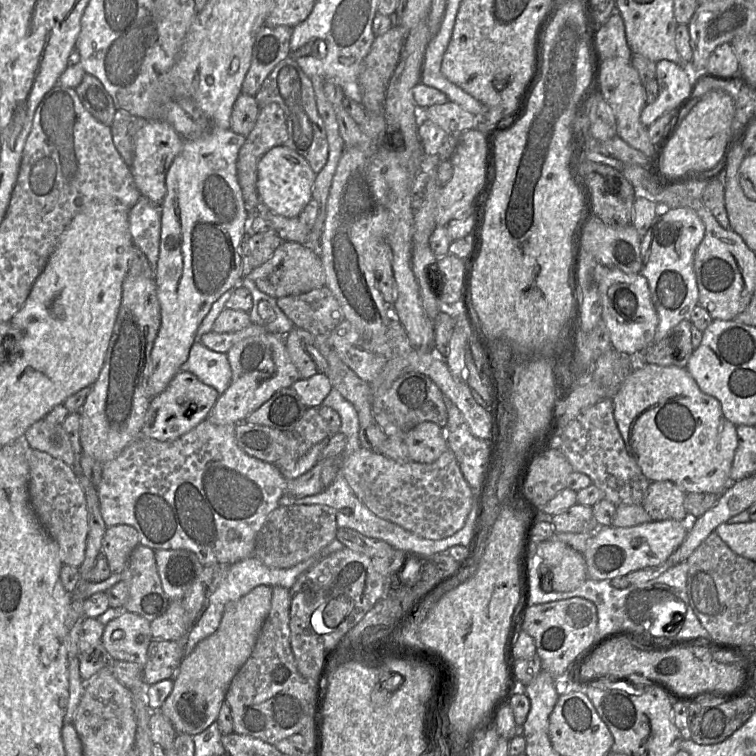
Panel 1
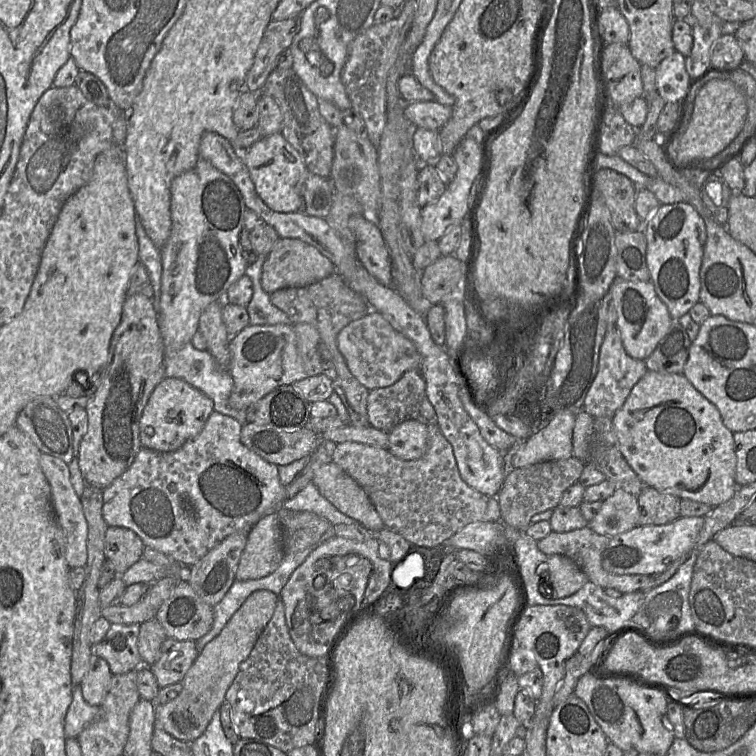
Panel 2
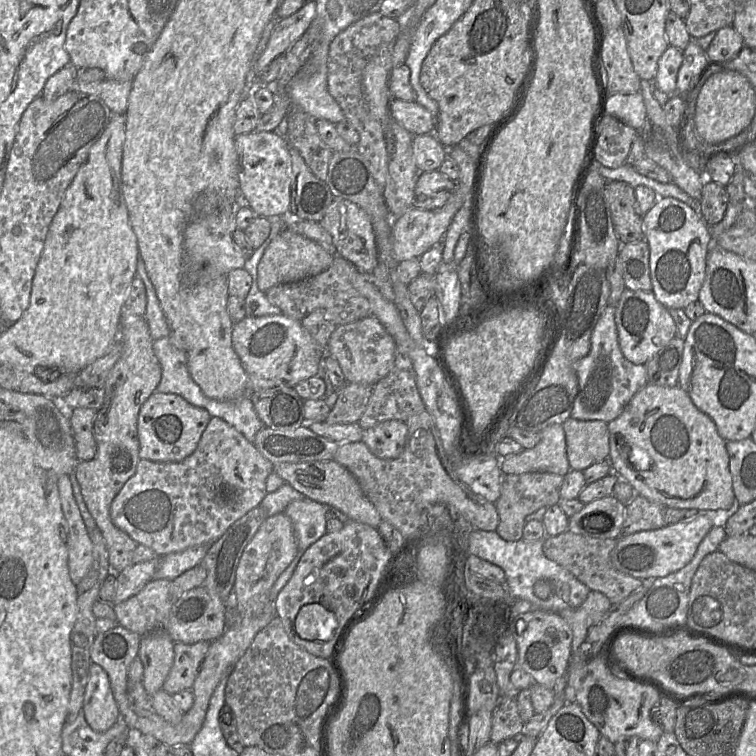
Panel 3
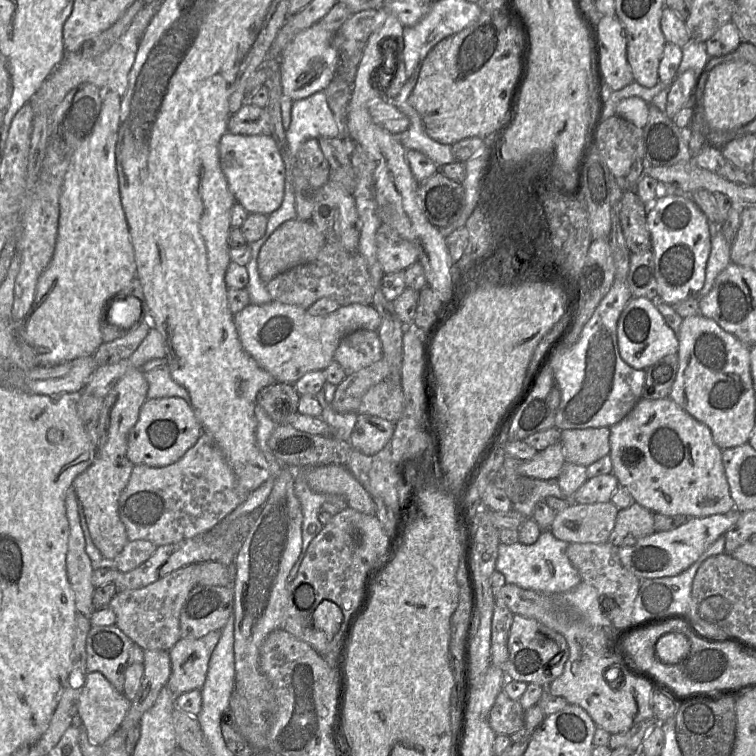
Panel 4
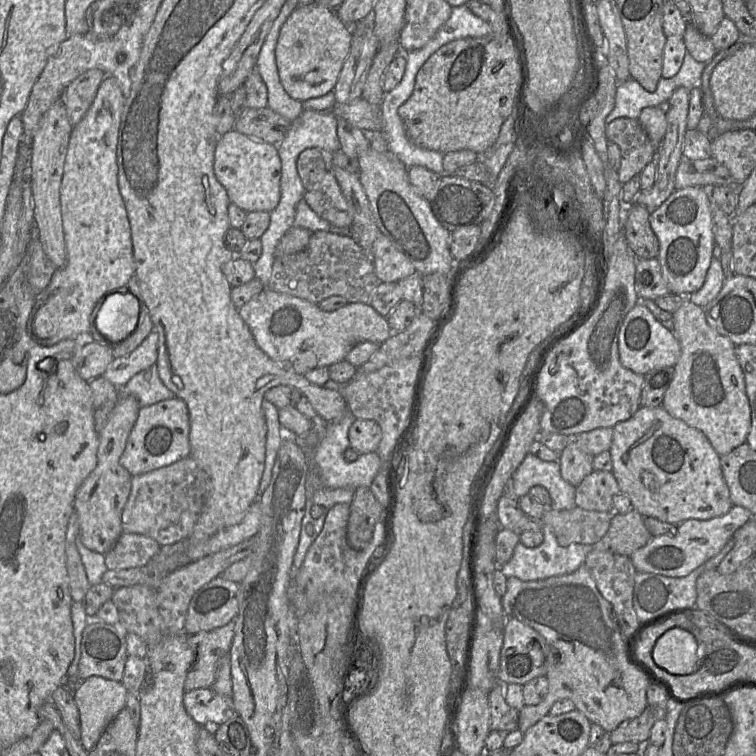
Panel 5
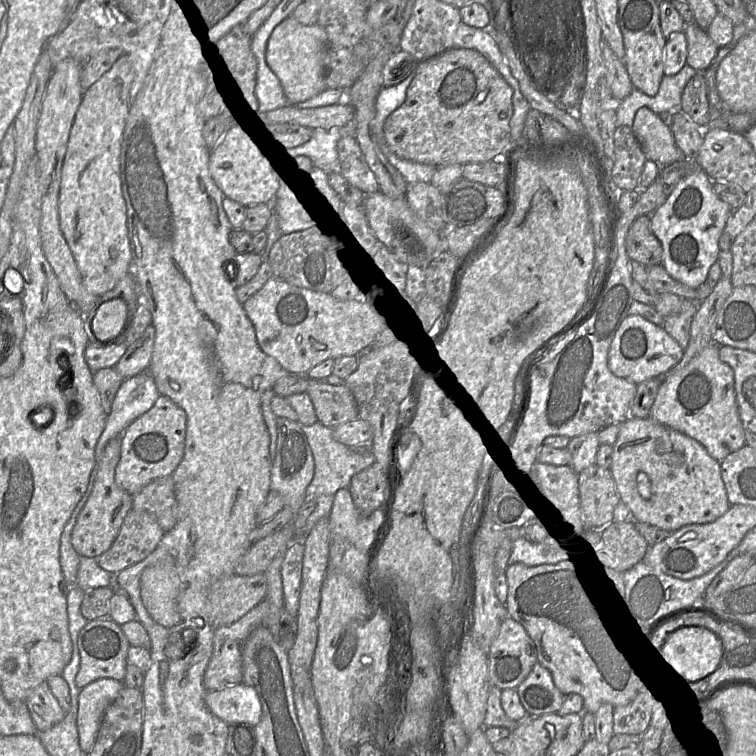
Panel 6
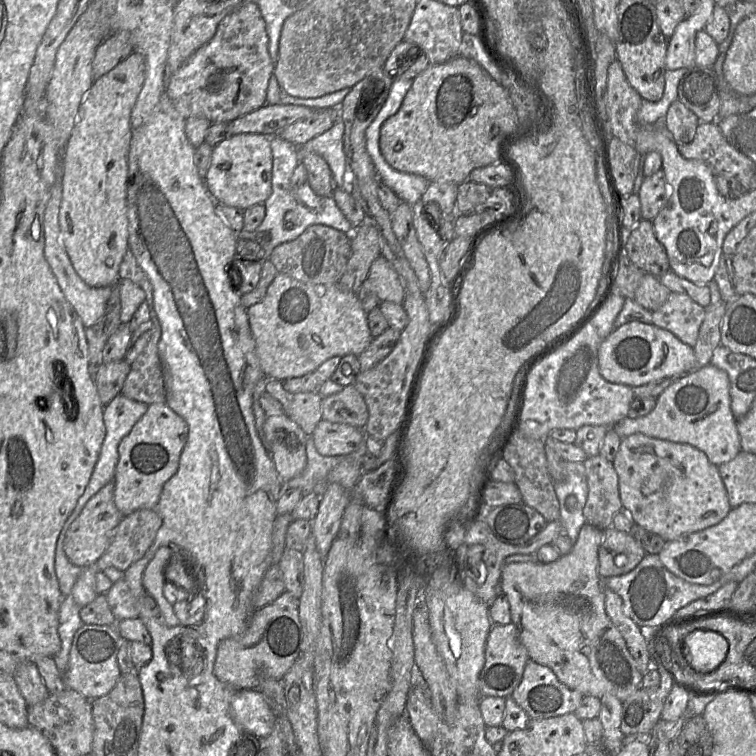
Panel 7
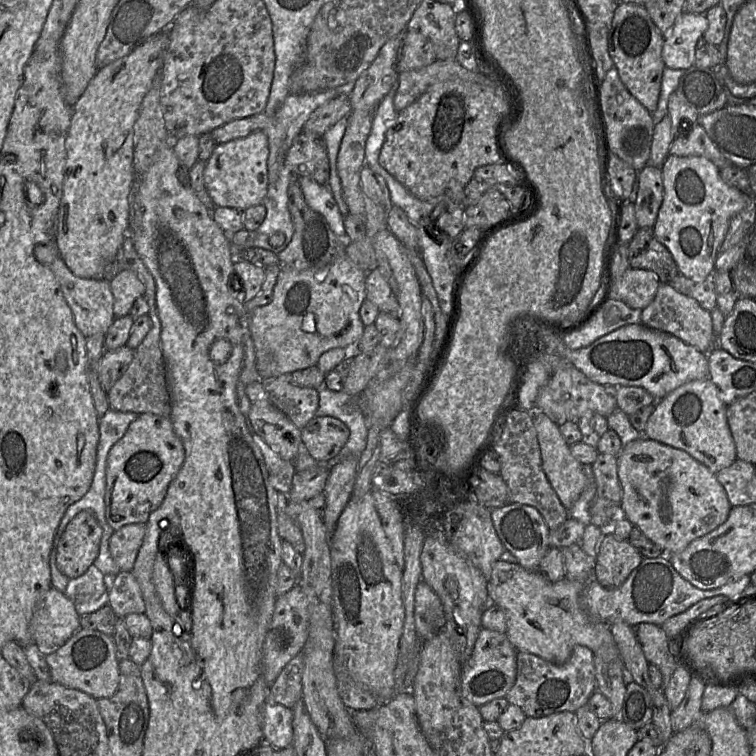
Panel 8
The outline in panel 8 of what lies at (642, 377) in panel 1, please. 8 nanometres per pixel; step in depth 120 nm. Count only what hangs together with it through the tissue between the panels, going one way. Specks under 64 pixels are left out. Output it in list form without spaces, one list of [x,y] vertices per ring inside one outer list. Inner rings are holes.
[[[643,437],[641,439],[634,440],[627,445],[625,445],[619,455],[617,456],[618,464],[618,479],[622,488],[622,499],[621,506],[623,510],[623,517],[618,518],[612,527],[609,529],[617,539],[628,540],[632,528],[635,526],[639,528],[643,534],[655,543],[663,551],[663,555],[672,555],[682,552],[692,541],[701,538],[710,532],[717,529],[722,525],[728,518],[729,513],[732,509],[730,502],[728,500],[727,494],[723,486],[718,482],[716,474],[711,472],[705,465],[701,464],[690,456],[687,452],[679,450],[668,445],[662,444],[655,440]]]

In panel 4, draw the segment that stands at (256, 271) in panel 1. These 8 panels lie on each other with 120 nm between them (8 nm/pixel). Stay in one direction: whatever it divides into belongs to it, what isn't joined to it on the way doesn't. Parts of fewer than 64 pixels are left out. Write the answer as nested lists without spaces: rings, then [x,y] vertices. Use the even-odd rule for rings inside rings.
[[[298,218],[285,221],[263,244],[258,255],[258,272],[261,280],[267,284],[275,276],[298,265],[313,261],[326,244],[323,233],[312,221]]]

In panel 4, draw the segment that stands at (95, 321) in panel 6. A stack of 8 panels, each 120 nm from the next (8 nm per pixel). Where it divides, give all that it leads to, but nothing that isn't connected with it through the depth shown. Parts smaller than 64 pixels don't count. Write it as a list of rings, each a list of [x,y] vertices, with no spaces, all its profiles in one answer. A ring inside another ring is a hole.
[[[121,294],[109,302],[104,321],[124,330],[130,330],[140,320],[141,315],[142,302],[135,296]]]

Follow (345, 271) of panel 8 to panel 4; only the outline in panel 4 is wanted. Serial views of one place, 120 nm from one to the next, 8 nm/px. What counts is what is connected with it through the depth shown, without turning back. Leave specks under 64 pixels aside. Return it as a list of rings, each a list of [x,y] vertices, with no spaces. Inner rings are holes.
[[[271,301],[267,304],[250,303],[234,315],[234,323],[244,350],[266,370],[278,383],[294,384],[299,378],[310,371],[324,371],[334,360],[334,353],[341,339],[358,329],[378,331],[381,317],[372,304],[353,303],[340,306],[334,312],[324,316],[314,316],[298,306]]]

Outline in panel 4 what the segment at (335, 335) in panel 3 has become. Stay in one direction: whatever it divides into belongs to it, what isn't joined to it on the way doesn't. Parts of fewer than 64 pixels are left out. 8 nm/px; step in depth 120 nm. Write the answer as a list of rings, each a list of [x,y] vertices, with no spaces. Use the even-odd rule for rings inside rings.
[[[358,329],[345,335],[334,353],[334,360],[342,366],[347,375],[357,372],[382,358],[382,342],[378,331],[367,329]]]

